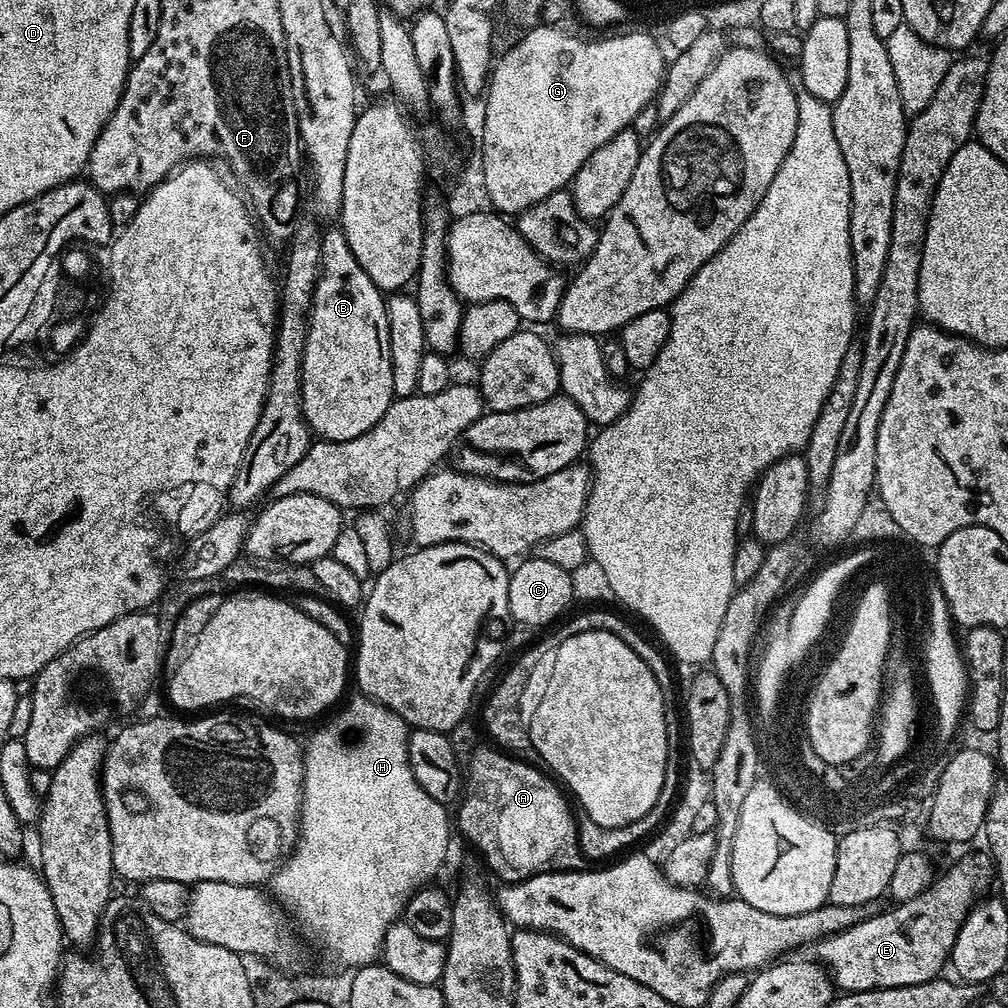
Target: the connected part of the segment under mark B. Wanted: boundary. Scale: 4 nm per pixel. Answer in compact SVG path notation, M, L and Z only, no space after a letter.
M336 226L329 228L332 229L323 233L320 242L320 277L316 280L312 313L308 319L306 350L302 358L300 407L304 410L305 424L319 439L349 440L372 429L382 414L386 414L394 399L390 378L388 305L385 293L374 286L374 282L370 282L370 274L358 266L343 232Z

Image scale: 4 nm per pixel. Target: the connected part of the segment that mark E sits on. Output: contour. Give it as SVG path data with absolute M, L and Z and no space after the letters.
M964 860L954 865L945 876L937 875L922 894L897 903L893 912L877 911L876 915L850 926L846 931L827 937L819 945L819 959L830 969L835 987L844 992L874 992L878 988L901 988L937 979L943 973L940 971L944 964L946 968L949 963L958 930L977 903L976 895L987 886L988 880L990 884L990 868L985 864Z

